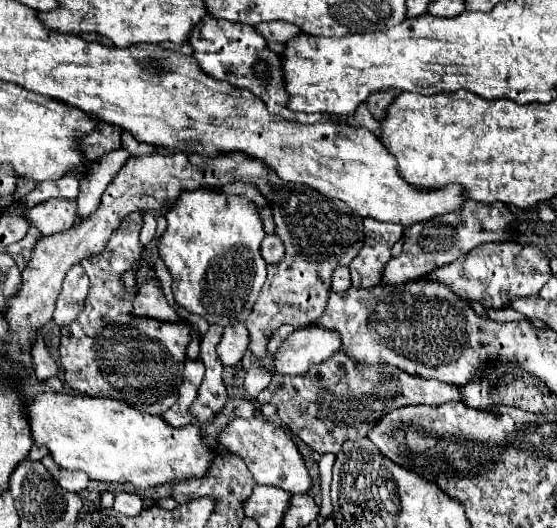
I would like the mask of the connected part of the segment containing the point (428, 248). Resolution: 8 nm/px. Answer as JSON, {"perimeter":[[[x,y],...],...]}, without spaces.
{"perimeter":[[[469,199],[459,211],[445,213],[437,219],[415,223],[405,229],[405,245],[401,255],[391,257],[389,263],[383,267],[381,285],[401,285],[415,279],[421,279],[423,275],[431,273],[437,267],[449,265],[455,259],[467,255],[471,249],[489,243],[489,241],[507,241],[509,239],[509,223],[515,219],[515,215],[505,207],[505,203],[473,203]]]}

